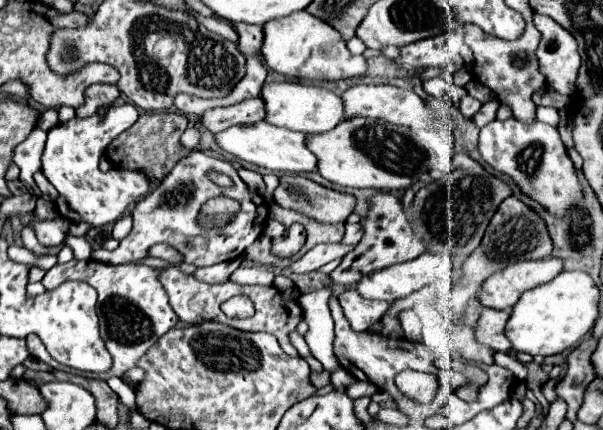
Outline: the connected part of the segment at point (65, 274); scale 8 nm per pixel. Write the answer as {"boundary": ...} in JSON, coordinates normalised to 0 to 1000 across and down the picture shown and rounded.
{"boundary":[[[116,605],[109,614],[86,619],[76,642],[70,647],[70,660],[76,674],[96,670],[109,651],[139,651],[153,670],[163,674],[163,735],[169,753],[169,786],[176,795],[179,819],[186,823],[186,856],[172,870],[153,870],[143,865],[139,874],[163,874],[169,884],[182,874],[202,874],[206,865],[226,856],[229,837],[245,819],[245,809],[259,795],[259,786],[272,781],[282,763],[292,758],[295,735],[285,721],[279,702],[279,684],[265,656],[265,633],[245,619],[186,619],[159,605]]]}

